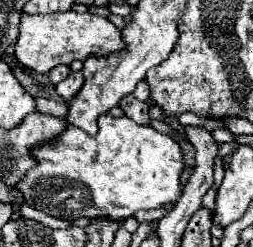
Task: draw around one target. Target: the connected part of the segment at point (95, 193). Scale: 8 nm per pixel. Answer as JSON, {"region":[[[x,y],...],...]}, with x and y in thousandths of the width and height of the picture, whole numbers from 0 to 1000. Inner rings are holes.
{"region":[[[427,457],[387,474],[379,555],[356,555],[316,514],[269,506],[269,522],[206,571],[134,587],[126,636],[142,668],[87,717],[87,733],[63,741],[63,765],[134,846],[261,895],[300,895],[316,879],[443,879],[451,895],[474,895],[530,870],[545,846],[617,846],[648,822],[696,814],[719,781],[711,700],[727,684],[727,652],[711,587],[672,547],[577,506],[545,506],[506,474],[451,482]]]}

